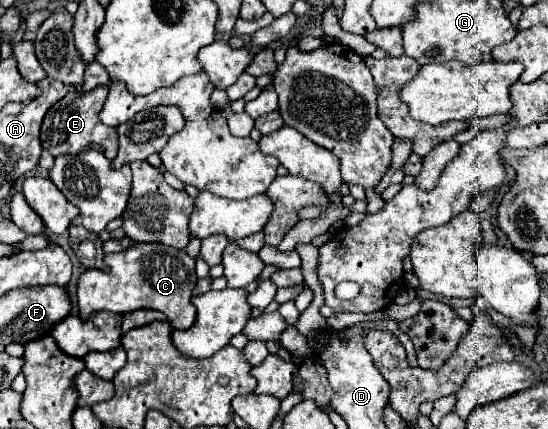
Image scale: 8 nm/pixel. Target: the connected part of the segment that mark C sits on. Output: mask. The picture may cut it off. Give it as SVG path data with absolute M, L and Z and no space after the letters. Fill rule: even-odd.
M133 244L131 248L107 254L107 270L85 270L77 284L79 316L89 318L93 312L109 310L117 314L139 308L161 310L177 330L193 326L197 310L191 304L191 292L197 284L195 260L183 250L173 250L163 244Z

